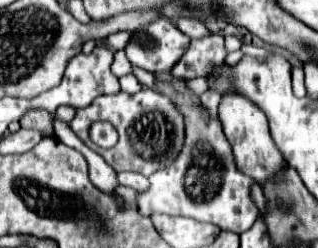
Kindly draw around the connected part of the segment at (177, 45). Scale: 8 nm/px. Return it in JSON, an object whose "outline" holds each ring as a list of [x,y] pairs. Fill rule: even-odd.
{"outline":[[[159,18],[143,32],[133,32],[125,46],[125,54],[133,66],[149,72],[171,70],[173,64],[185,54],[189,36],[185,36],[173,20]]]}

